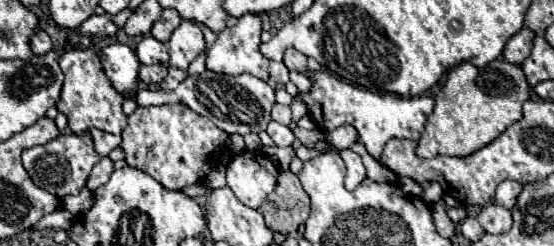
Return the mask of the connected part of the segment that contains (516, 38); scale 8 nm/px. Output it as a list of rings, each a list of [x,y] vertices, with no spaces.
[[[522,28],[518,34],[514,34],[514,36],[506,42],[506,48],[504,48],[504,52],[502,52],[502,58],[504,58],[508,64],[518,64],[518,66],[522,66],[522,62],[526,60],[526,56],[530,56],[532,40],[534,40],[534,34],[532,34],[528,28]]]

